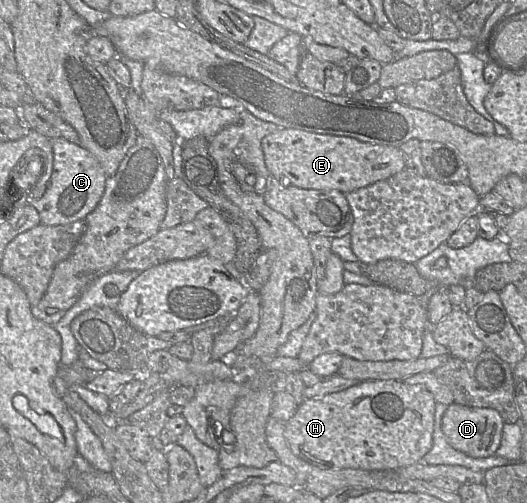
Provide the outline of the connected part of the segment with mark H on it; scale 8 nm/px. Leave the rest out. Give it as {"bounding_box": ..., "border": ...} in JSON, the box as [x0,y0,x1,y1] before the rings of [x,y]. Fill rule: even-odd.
{"bounding_box":[284,380,435,471],"border":[[[365,380],[340,392],[305,399],[285,424],[284,438],[295,456],[322,469],[395,471],[418,463],[431,450],[435,404],[422,385]]]}

